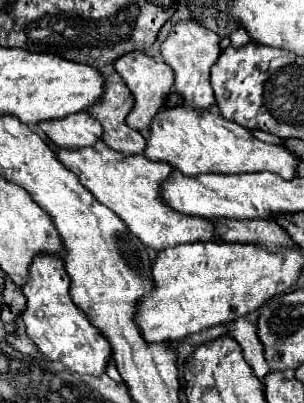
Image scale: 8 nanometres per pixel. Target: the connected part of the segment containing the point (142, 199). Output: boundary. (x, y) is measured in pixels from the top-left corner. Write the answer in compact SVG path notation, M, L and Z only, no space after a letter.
M98 141L92 147L84 147L84 149L58 149L52 143L48 143L54 151L56 157L64 163L64 167L68 167L72 173L78 175L80 183L108 209L112 209L124 223L126 227L146 245L152 247L156 251L162 251L166 247L174 247L174 245L182 245L182 243L196 243L196 241L222 241L214 229L214 223L210 219L204 217L194 217L194 215L182 215L178 211L170 211L170 207L166 207L166 203L162 203L162 199L158 199L158 183L166 181L166 175L170 175L172 167L168 163L154 163L148 161L144 155L122 155L120 151L114 151L110 147L106 147L106 143Z

